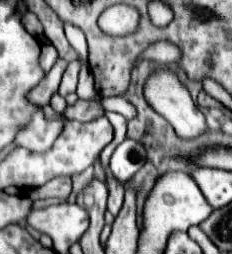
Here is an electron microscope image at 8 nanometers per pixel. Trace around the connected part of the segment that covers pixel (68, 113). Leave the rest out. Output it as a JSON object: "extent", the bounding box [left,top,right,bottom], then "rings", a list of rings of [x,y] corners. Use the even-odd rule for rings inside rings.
{"extent":[63,100,105,122],"rings":[[[77,100],[73,106],[67,106],[63,116],[69,120],[79,120],[79,122],[89,122],[93,118],[99,118],[105,114],[105,110],[95,110],[101,108],[99,100]]]}

